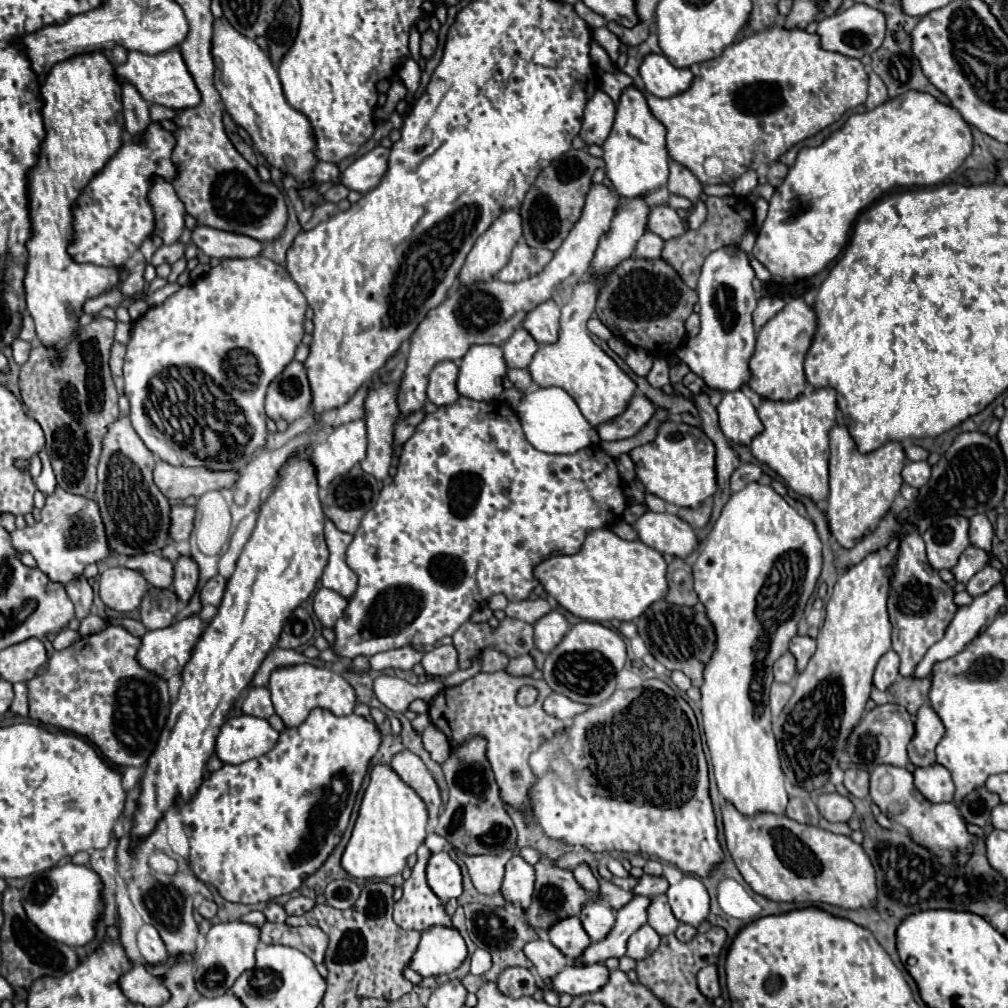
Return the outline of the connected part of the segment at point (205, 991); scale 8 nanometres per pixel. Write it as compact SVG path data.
M230 921L230 923L220 923L212 925L212 929L206 935L206 945L198 953L196 961L196 989L202 997L220 997L230 987L234 981L254 965L254 951L260 941L260 929L242 921Z

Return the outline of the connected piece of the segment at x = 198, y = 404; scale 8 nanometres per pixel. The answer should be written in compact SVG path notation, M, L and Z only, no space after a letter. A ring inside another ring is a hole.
M258 255L250 259L224 259L220 265L212 267L208 275L196 279L190 285L180 287L174 295L170 295L162 305L150 307L132 327L132 337L126 345L126 359L124 359L124 383L126 383L126 397L130 401L130 421L134 431L140 435L144 445L162 461L168 461L170 465L186 465L186 467L208 467L216 471L224 469L236 469L242 471L250 455L264 447L266 441L266 413L264 413L264 393L272 379L284 371L284 365L288 365L294 359L296 347L302 343L304 337L304 313L306 313L306 297L298 289L298 285L288 277L288 271Z

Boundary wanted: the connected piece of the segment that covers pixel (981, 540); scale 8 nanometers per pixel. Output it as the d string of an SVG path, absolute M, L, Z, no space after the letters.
M976 515L970 519L970 545L990 551L994 537L994 527L986 515Z

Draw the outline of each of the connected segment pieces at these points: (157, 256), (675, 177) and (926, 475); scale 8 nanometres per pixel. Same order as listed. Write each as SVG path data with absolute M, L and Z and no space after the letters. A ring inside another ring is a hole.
M172 243L172 245L162 245L154 255L152 255L152 259L150 259L150 265L154 265L154 267L158 267L158 265L162 265L162 261L164 263L176 263L178 259L182 259L184 257L184 247L182 247L182 243Z
M670 161L668 189L670 189L670 193L680 195L680 197L686 197L692 203L696 203L698 197L700 197L700 193L702 193L702 183L684 165L680 165L676 161Z
M908 461L902 469L902 479L904 479L904 483L918 489L918 487L926 485L930 479L930 465L926 461L916 461L916 463Z

